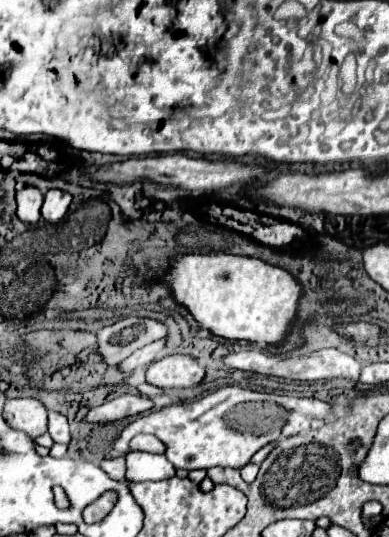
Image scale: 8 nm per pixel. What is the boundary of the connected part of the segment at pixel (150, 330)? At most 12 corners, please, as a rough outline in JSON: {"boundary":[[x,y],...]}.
{"boundary":[[124,317],[98,331],[98,353],[122,363],[136,349],[164,339],[168,327]]}

